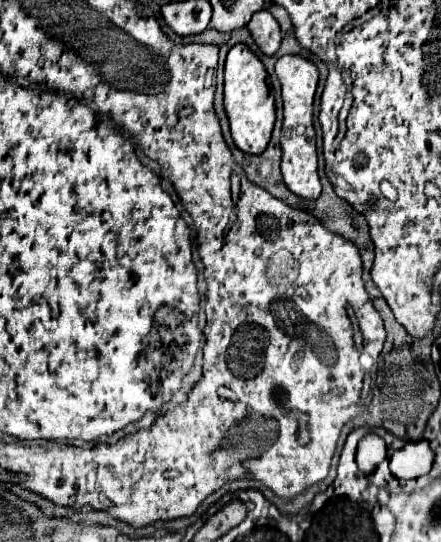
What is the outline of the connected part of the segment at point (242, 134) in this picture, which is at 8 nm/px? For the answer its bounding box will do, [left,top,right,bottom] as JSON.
[223,44,275,154]

